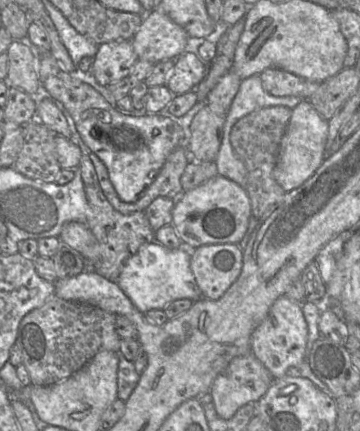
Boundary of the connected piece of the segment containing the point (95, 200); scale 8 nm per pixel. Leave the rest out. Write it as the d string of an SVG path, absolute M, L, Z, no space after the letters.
M99 183L85 185L88 202L86 225L95 236L99 245L98 261L86 261L83 272L95 271L100 276L117 282L125 262L137 253L139 247L154 241L155 232L152 230L144 211L122 214L115 210L105 197Z

